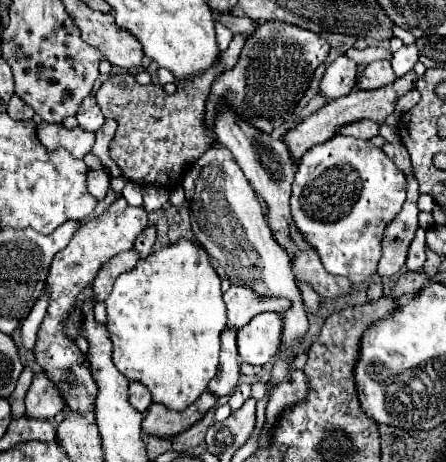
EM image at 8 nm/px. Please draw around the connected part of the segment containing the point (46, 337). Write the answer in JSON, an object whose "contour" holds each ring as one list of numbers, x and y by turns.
{"contour":[[123,197,115,199,99,217,85,221,81,229,73,235,71,243,53,257,47,275,45,293,49,297,49,307,45,319,39,327,37,341,35,341,35,361,43,369,43,373,51,379,51,383,59,389,61,397,67,403,71,413,95,413,93,403,97,397,97,383,93,383,93,375,89,371,89,363,85,353,77,347,75,339,67,335,65,321,73,313,77,303,77,295,89,287,97,275,97,271,117,253,133,249,137,235,147,227,147,211,143,207,131,207]]}

